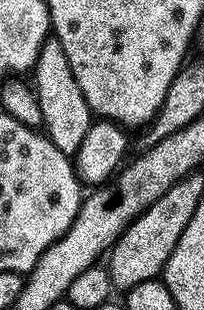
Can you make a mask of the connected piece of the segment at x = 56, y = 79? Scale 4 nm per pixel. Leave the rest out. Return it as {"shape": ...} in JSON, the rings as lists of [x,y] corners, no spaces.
{"shape":[[[49,40],[42,48],[34,69],[35,76],[34,89],[41,104],[43,133],[48,135],[58,152],[74,156],[90,132],[94,115],[90,104],[86,104],[86,96],[82,96],[82,88],[78,88],[78,80],[74,80],[74,68],[70,68],[70,60],[66,60],[66,48],[62,48],[60,42]]]}

